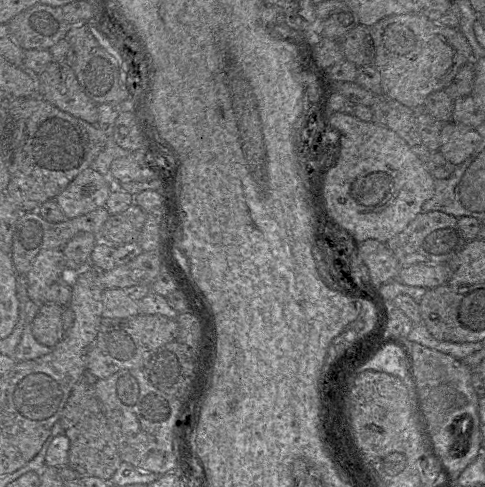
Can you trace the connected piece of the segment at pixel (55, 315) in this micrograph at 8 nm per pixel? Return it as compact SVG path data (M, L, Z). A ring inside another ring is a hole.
M42 303L32 322L32 334L42 345L54 347L63 338L63 309L57 303Z

